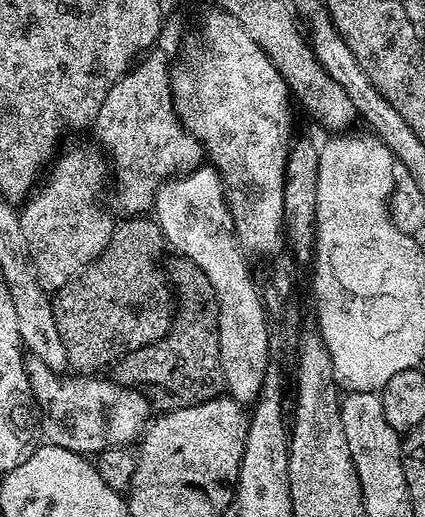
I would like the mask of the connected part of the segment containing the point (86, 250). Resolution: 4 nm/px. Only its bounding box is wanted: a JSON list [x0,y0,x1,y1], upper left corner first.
[19,145,114,291]

